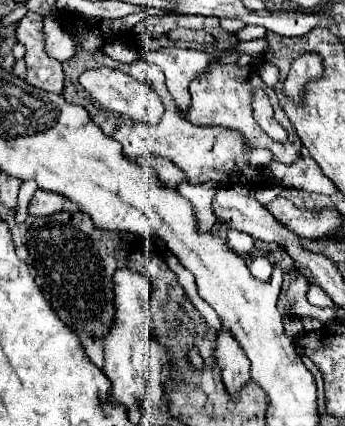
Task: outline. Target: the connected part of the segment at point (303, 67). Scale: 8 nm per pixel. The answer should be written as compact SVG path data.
M305 52L303 56L295 58L291 70L283 82L283 94L293 102L303 102L305 86L313 80L323 78L323 58L317 52Z

